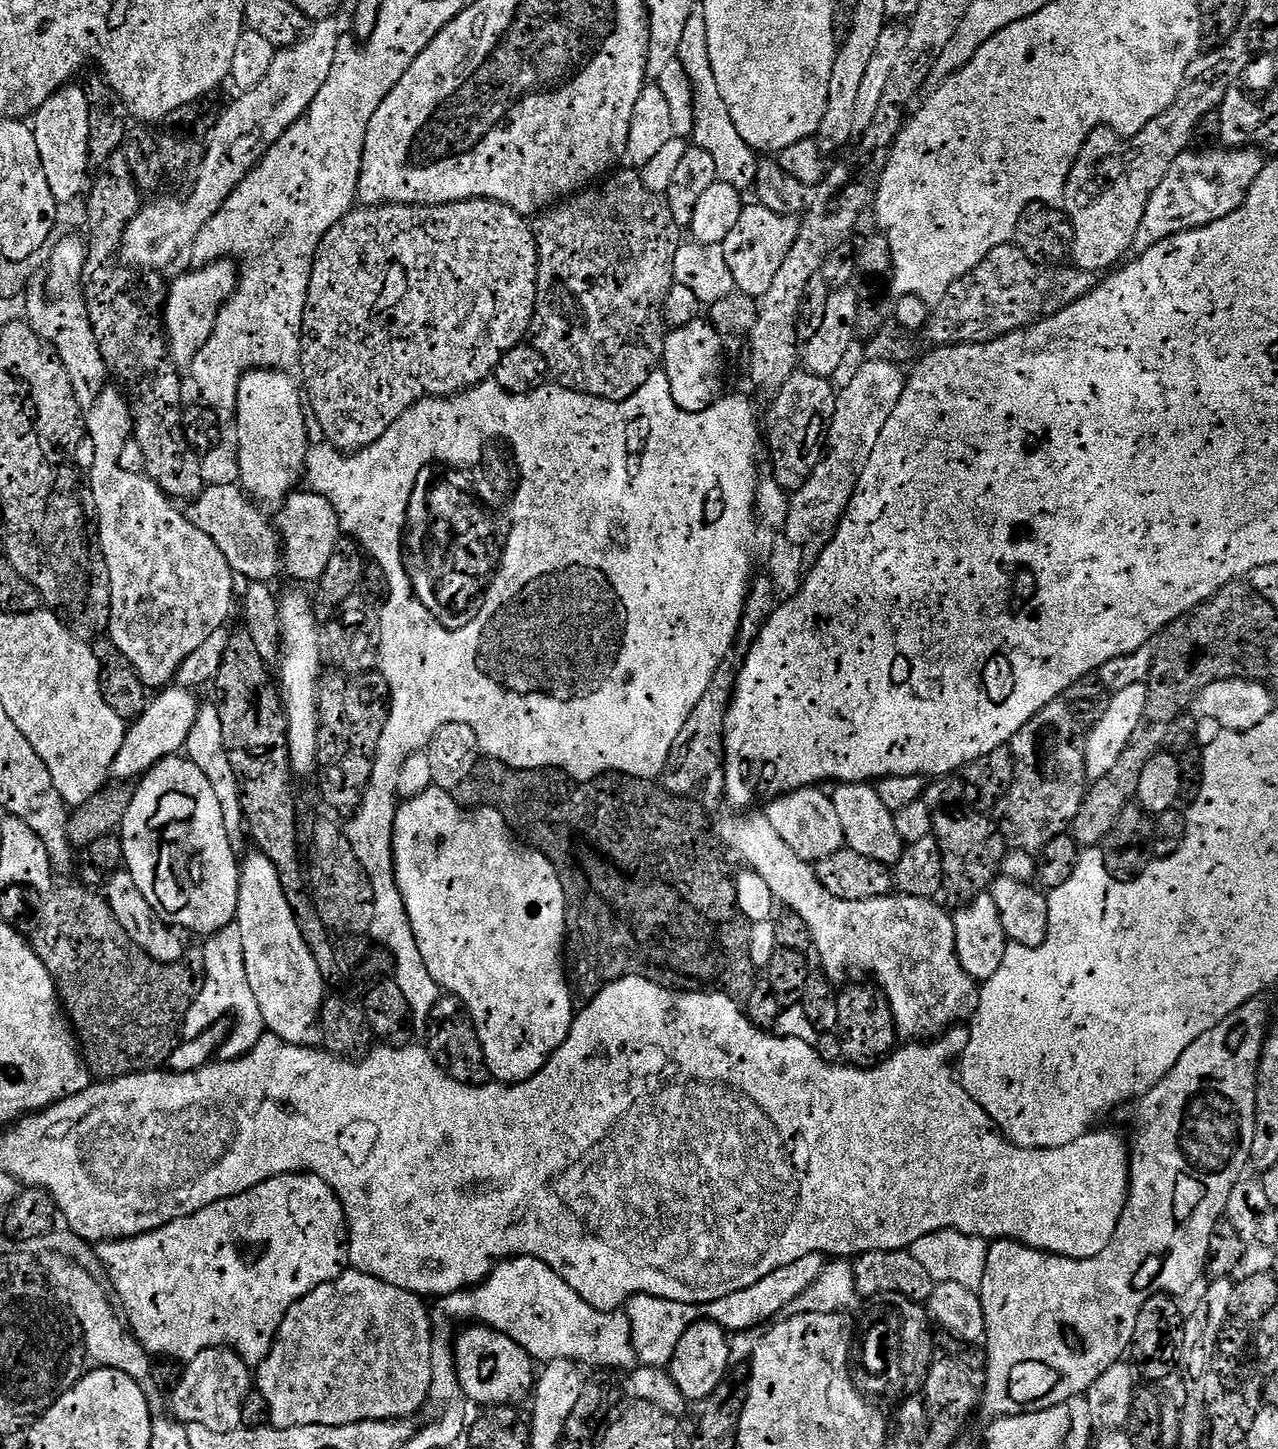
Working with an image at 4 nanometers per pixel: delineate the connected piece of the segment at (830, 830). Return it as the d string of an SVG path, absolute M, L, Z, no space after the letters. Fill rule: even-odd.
M811 788L787 793L773 799L766 808L778 836L786 842L794 854L811 864L827 858L845 845L836 806L832 802L831 795L822 791L824 790L820 788Z

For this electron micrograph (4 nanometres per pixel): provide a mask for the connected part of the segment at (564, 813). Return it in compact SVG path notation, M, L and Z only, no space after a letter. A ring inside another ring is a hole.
M559 764L517 765L514 770L492 770L480 776L486 786L492 786L490 790L498 792L498 798L502 796L498 802L458 806L460 798L446 786L425 787L428 788L425 792L409 800L407 797L399 805L393 850L396 881L426 968L445 993L457 996L464 1003L482 1042L489 1073L499 1083L520 1083L540 1072L565 1041L576 1020L580 1020L612 984L624 984L624 980L644 980L644 984L652 984L652 988L660 988L660 992L668 992L668 996L721 996L740 1010L740 940L724 936L724 932L732 932L732 928L720 924L724 916L688 916L688 896L680 892L680 884L668 880L668 876L660 876L660 872L652 872L652 868L640 868L640 860L632 860L632 856L636 856L634 828L642 826L642 794L650 794L652 788L648 788L648 782L654 782L652 776L607 769L606 774L597 772L595 776L579 777Z

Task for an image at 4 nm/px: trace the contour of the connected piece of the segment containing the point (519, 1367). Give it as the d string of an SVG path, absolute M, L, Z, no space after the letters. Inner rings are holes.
M468 1326L455 1337L454 1353L460 1389L465 1397L476 1396L476 1400L506 1400L513 1404L527 1388L534 1388L534 1361L526 1350L516 1348L516 1342L506 1334L496 1332L493 1328Z

